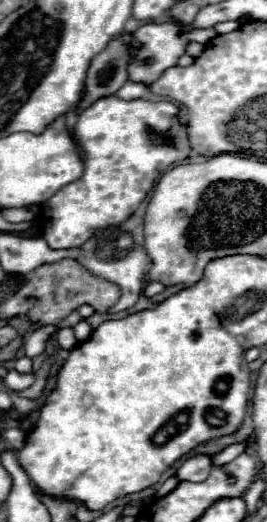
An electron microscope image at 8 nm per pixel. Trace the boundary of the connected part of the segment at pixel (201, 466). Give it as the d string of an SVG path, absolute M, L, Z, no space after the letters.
M194 456L180 466L176 476L180 482L202 482L208 478L210 470L212 470L212 466L210 466L208 456Z

